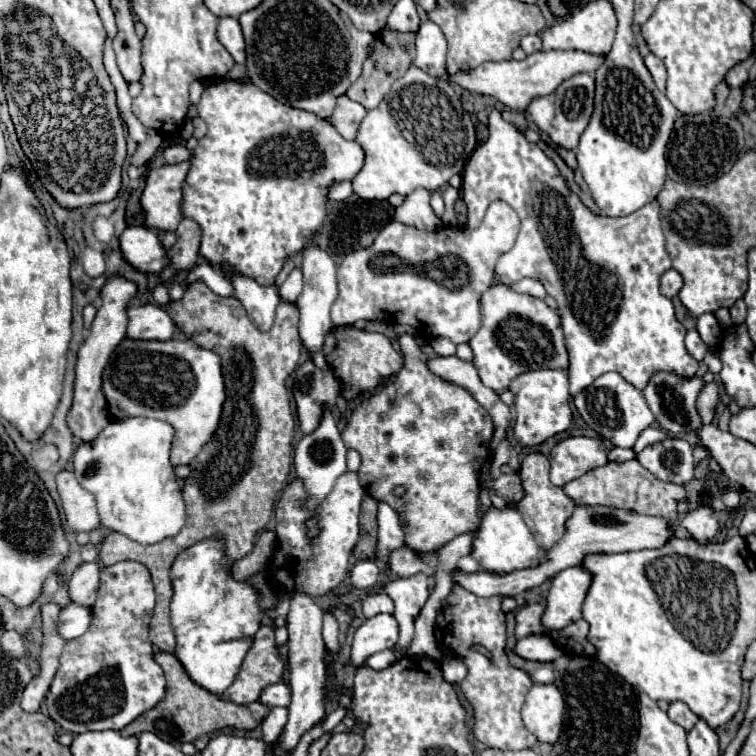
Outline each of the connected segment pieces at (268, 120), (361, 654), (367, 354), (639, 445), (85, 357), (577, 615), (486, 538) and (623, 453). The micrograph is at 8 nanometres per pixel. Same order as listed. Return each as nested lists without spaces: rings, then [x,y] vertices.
[[[220,80],[212,86],[206,86],[202,92],[202,98],[198,102],[198,116],[208,124],[208,132],[202,140],[198,140],[198,146],[192,150],[190,170],[188,170],[184,186],[182,186],[182,206],[180,206],[184,218],[192,218],[200,224],[202,240],[200,240],[198,256],[206,258],[208,264],[220,274],[228,272],[228,268],[230,268],[230,272],[234,272],[234,274],[254,278],[260,286],[270,286],[270,284],[274,284],[276,274],[282,270],[284,262],[288,258],[294,258],[300,250],[304,250],[310,244],[310,240],[318,234],[318,230],[326,218],[326,202],[328,202],[326,196],[328,196],[330,186],[336,182],[342,182],[342,180],[352,180],[360,172],[360,168],[364,166],[364,150],[356,140],[342,138],[340,132],[330,124],[330,120],[324,120],[314,112],[286,106],[286,104],[278,102],[276,98],[272,98],[270,94],[256,88],[250,80]]]
[[[376,614],[366,618],[362,626],[354,632],[352,642],[352,664],[362,666],[368,656],[382,652],[386,648],[394,648],[398,642],[398,622],[394,614]]]
[[[334,328],[328,334],[324,350],[330,368],[344,384],[344,396],[348,400],[356,398],[362,392],[376,390],[376,386],[384,382],[384,378],[396,374],[402,368],[402,354],[392,348],[390,340],[384,334],[376,334],[376,332],[364,332],[356,328],[340,328],[340,330]]]
[[[650,426],[650,428],[646,428],[646,430],[638,436],[638,440],[636,440],[636,444],[634,444],[634,450],[636,450],[636,452],[642,452],[648,444],[654,444],[654,442],[660,442],[660,440],[666,440],[666,438],[668,438],[668,432],[666,432],[666,430]]]
[[[112,276],[102,288],[102,294],[100,294],[102,306],[98,308],[98,314],[92,322],[90,336],[84,340],[84,344],[78,350],[74,400],[72,400],[72,408],[66,416],[66,422],[68,422],[70,432],[84,442],[94,440],[98,436],[98,432],[110,422],[108,420],[108,402],[106,402],[106,396],[102,390],[102,374],[104,374],[104,368],[106,368],[112,352],[126,336],[126,324],[128,324],[126,308],[128,308],[134,294],[136,294],[136,284],[132,284],[120,276]]]
[[[580,566],[566,568],[554,576],[546,600],[546,610],[542,614],[544,632],[562,630],[582,618],[582,602],[588,584],[590,576]]]
[[[490,508],[484,514],[482,520],[482,528],[480,532],[474,534],[474,542],[472,542],[472,558],[478,560],[478,564],[486,570],[486,572],[496,572],[496,574],[508,574],[514,570],[524,570],[524,568],[536,568],[540,564],[540,548],[532,536],[532,532],[528,530],[528,526],[524,524],[522,516],[514,510],[514,508],[504,508],[504,510],[496,510]]]
[[[612,448],[608,452],[608,460],[610,462],[626,462],[626,460],[634,460],[636,458],[636,452],[632,448]]]

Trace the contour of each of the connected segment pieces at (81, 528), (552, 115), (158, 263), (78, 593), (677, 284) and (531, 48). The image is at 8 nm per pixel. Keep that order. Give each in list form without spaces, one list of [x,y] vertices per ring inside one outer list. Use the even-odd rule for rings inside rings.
[[[60,470],[56,474],[58,492],[62,498],[62,506],[66,512],[66,522],[76,532],[90,532],[100,526],[96,514],[96,500],[94,496],[84,490],[72,470]]]
[[[576,74],[570,80],[566,80],[564,84],[560,84],[560,88],[554,94],[534,100],[528,106],[528,112],[530,112],[532,120],[536,122],[536,126],[542,132],[546,132],[554,144],[574,150],[578,146],[580,134],[584,132],[584,128],[592,116],[592,104],[594,104],[594,76]]]
[[[146,226],[126,228],[120,236],[120,250],[124,260],[144,274],[158,274],[168,262],[166,248]]]
[[[84,562],[76,568],[74,576],[70,578],[70,598],[78,604],[92,606],[100,586],[100,564],[98,562]]]
[[[674,268],[668,270],[668,272],[660,278],[660,292],[662,292],[666,298],[678,296],[678,292],[680,292],[682,286],[684,286],[684,280],[682,280],[682,276],[680,276]]]
[[[524,36],[522,42],[520,42],[520,48],[526,54],[532,54],[532,52],[536,52],[536,50],[542,48],[542,40],[540,40],[540,36]]]

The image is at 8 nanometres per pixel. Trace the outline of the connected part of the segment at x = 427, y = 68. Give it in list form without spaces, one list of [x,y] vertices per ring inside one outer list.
[[[432,20],[422,22],[420,30],[416,32],[414,66],[432,76],[444,76],[446,72],[446,40],[440,26]]]

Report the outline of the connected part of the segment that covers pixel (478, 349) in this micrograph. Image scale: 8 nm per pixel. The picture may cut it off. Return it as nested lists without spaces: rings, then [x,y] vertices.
[[[494,284],[482,294],[480,314],[480,328],[468,344],[474,352],[474,366],[484,386],[500,394],[522,372],[538,368],[568,368],[568,350],[560,316],[556,310],[548,308],[544,300],[520,294],[506,284]]]

